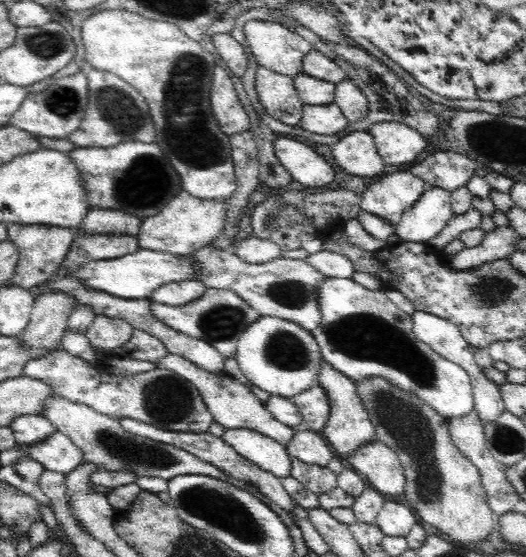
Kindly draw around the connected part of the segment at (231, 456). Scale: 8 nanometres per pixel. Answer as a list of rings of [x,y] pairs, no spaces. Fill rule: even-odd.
[[[130,418],[120,419],[118,422],[120,422],[122,429],[131,435],[148,438],[156,442],[182,448],[184,451],[188,451],[192,455],[198,457],[198,459],[201,459],[206,463],[214,464],[214,467],[220,469],[222,473],[230,477],[234,477],[234,479],[243,481],[248,485],[254,486],[258,491],[260,491],[260,493],[262,493],[262,495],[268,497],[270,501],[273,501],[274,504],[278,505],[278,507],[281,507],[286,511],[286,513],[290,514],[293,522],[299,527],[299,525],[297,525],[295,513],[293,513],[295,507],[298,505],[290,497],[290,494],[283,488],[281,478],[264,471],[261,467],[258,467],[246,458],[238,455],[238,453],[236,453],[229,445],[224,444],[221,437],[215,437],[204,429],[192,430],[190,432],[162,430],[158,427],[153,427],[147,425],[147,423],[142,423]]]

